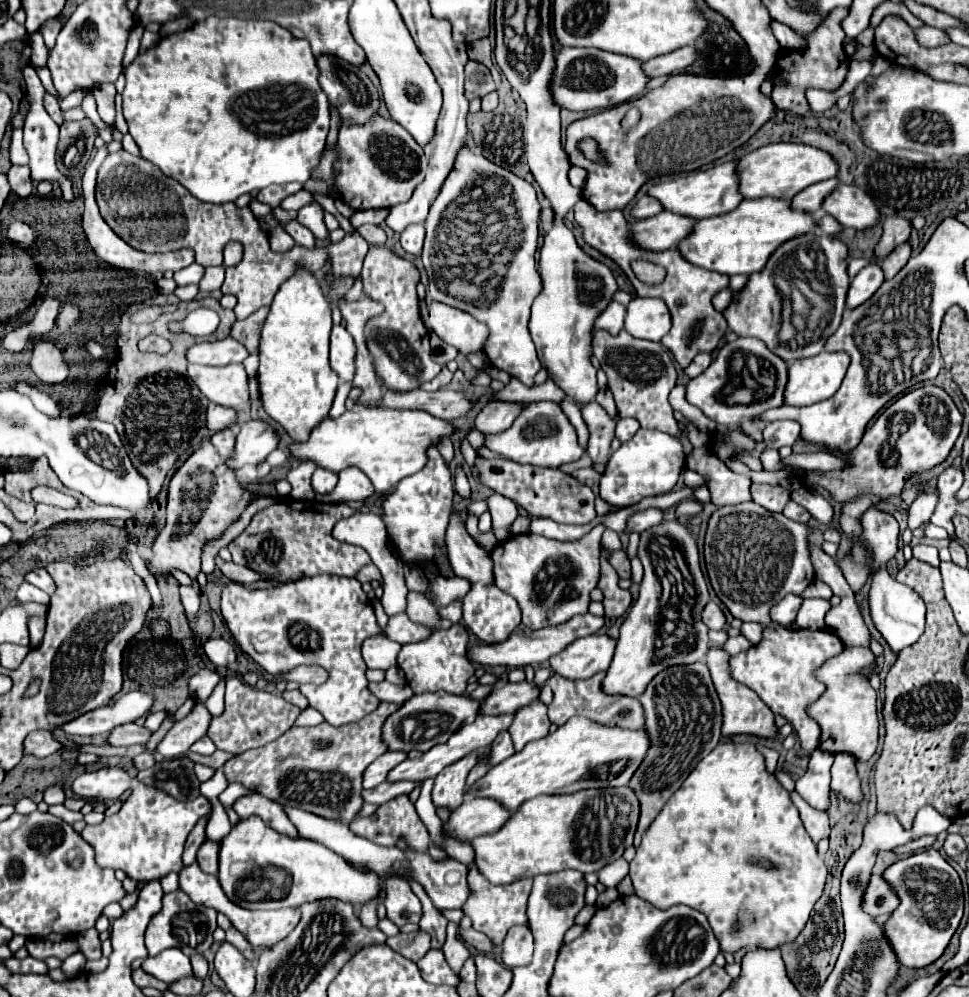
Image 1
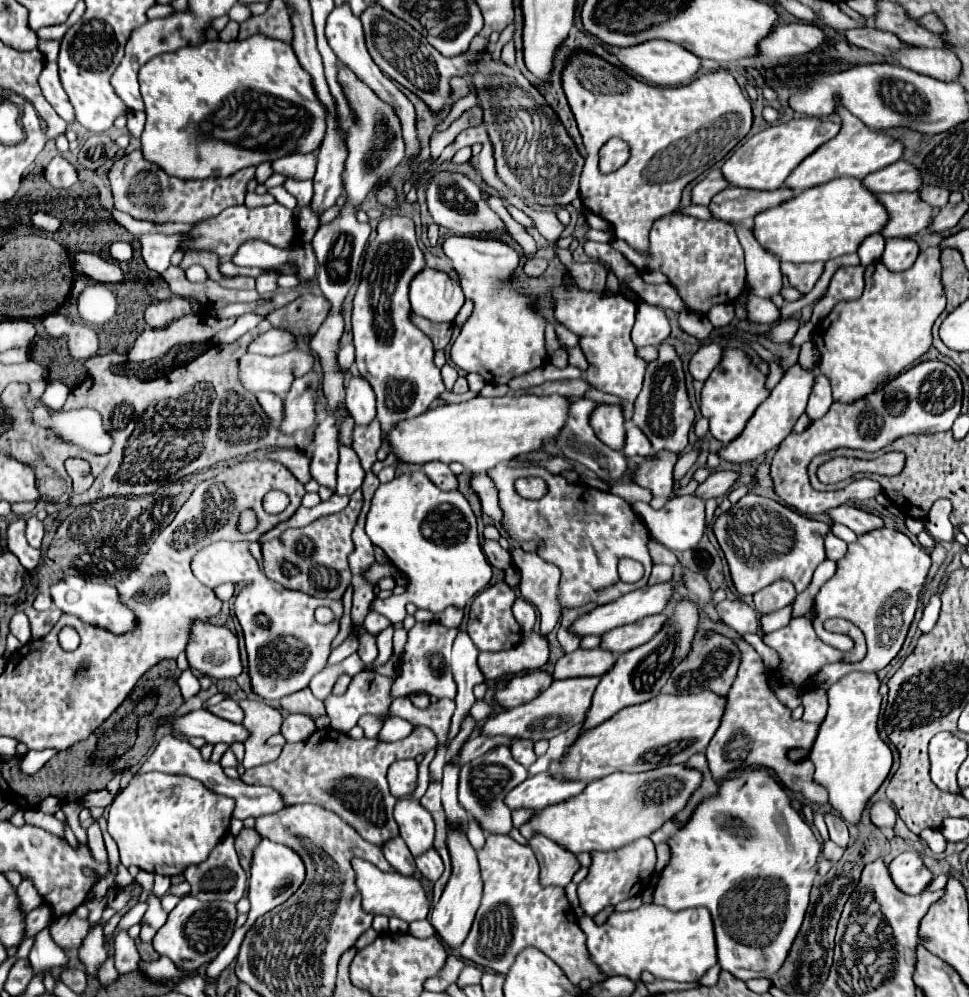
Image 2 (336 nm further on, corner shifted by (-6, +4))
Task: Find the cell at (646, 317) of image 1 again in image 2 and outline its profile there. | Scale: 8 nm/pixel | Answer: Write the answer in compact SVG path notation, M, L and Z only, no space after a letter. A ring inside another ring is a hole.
M640 303L636 313L636 325L632 329L632 343L636 347L654 345L658 347L670 335L670 323L660 307Z

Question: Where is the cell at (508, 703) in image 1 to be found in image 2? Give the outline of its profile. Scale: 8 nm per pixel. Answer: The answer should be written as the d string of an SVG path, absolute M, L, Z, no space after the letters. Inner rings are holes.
M576 649L574 653L564 655L558 659L554 667L554 679L568 679L568 677L592 677L604 675L612 669L616 655L608 649Z

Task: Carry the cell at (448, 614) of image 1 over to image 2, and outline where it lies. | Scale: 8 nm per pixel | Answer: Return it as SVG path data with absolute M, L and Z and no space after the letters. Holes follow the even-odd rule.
M448 607L446 611L442 611L442 613L438 613L436 615L436 619L442 623L442 625L446 625L446 627L458 627L460 625L460 621L462 621L462 609L456 609L456 607Z

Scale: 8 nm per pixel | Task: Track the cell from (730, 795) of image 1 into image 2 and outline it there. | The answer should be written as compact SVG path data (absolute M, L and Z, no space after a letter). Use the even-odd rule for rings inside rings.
M764 769L740 771L722 781L716 797L698 805L688 825L668 845L672 847L672 859L654 889L654 903L672 911L706 907L716 929L720 967L742 981L772 977L784 965L792 941L800 931L816 877L816 859L822 851L810 825L790 805L788 793Z

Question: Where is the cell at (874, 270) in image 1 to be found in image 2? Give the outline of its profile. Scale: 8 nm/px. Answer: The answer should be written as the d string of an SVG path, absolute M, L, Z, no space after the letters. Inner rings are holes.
M892 237L886 239L886 251L882 255L882 263L890 271L904 271L914 265L920 255L920 247L910 237Z

